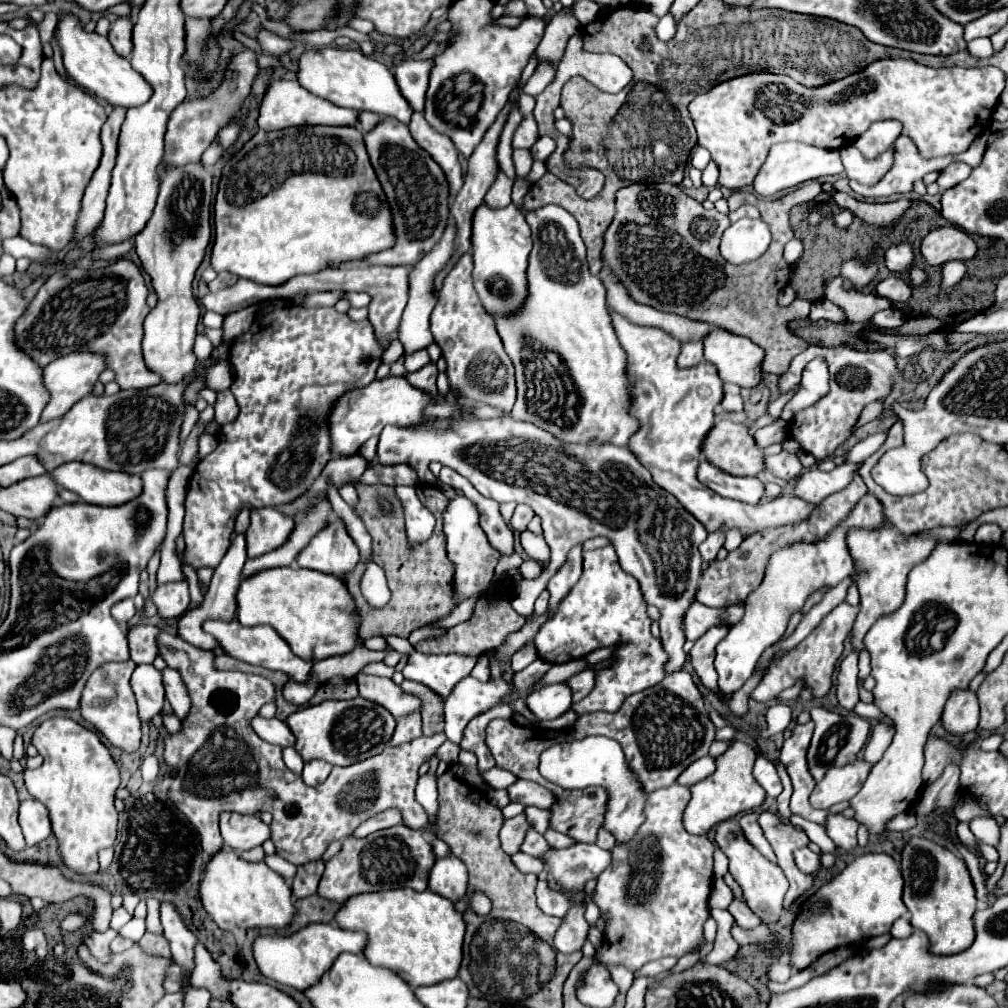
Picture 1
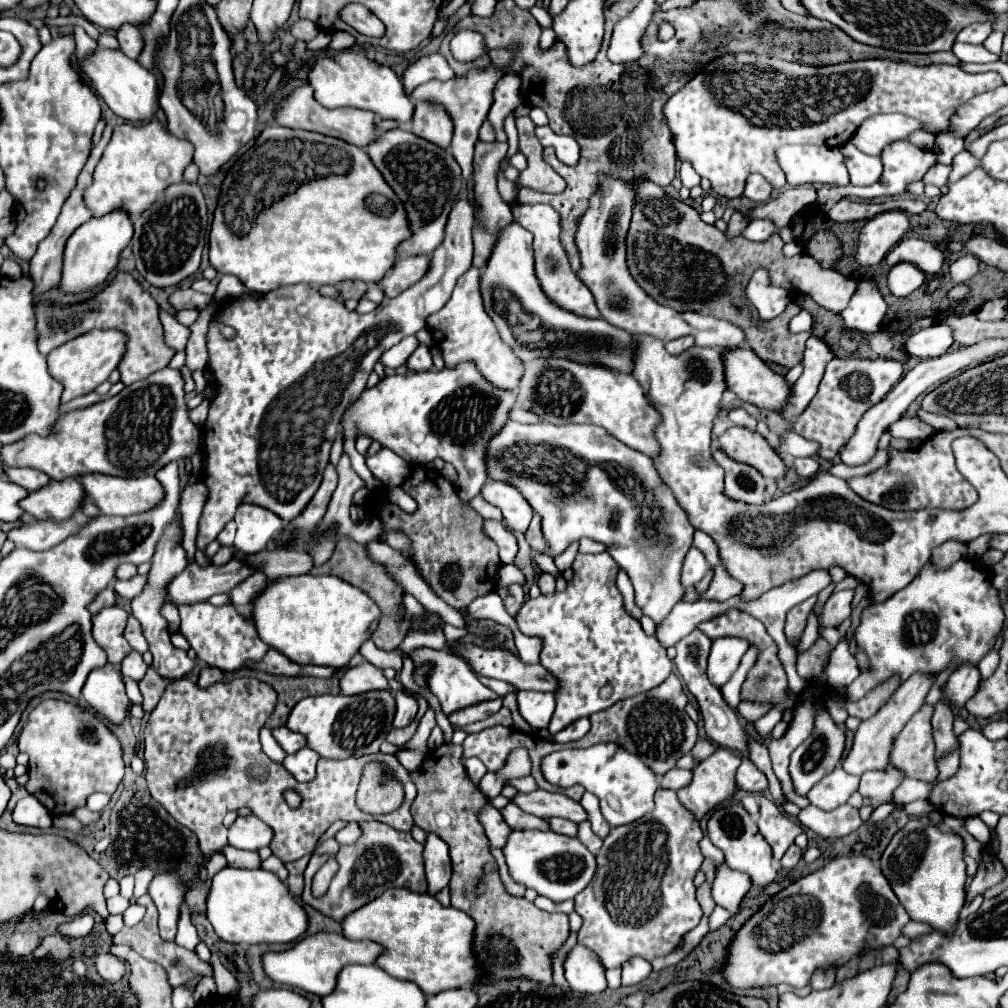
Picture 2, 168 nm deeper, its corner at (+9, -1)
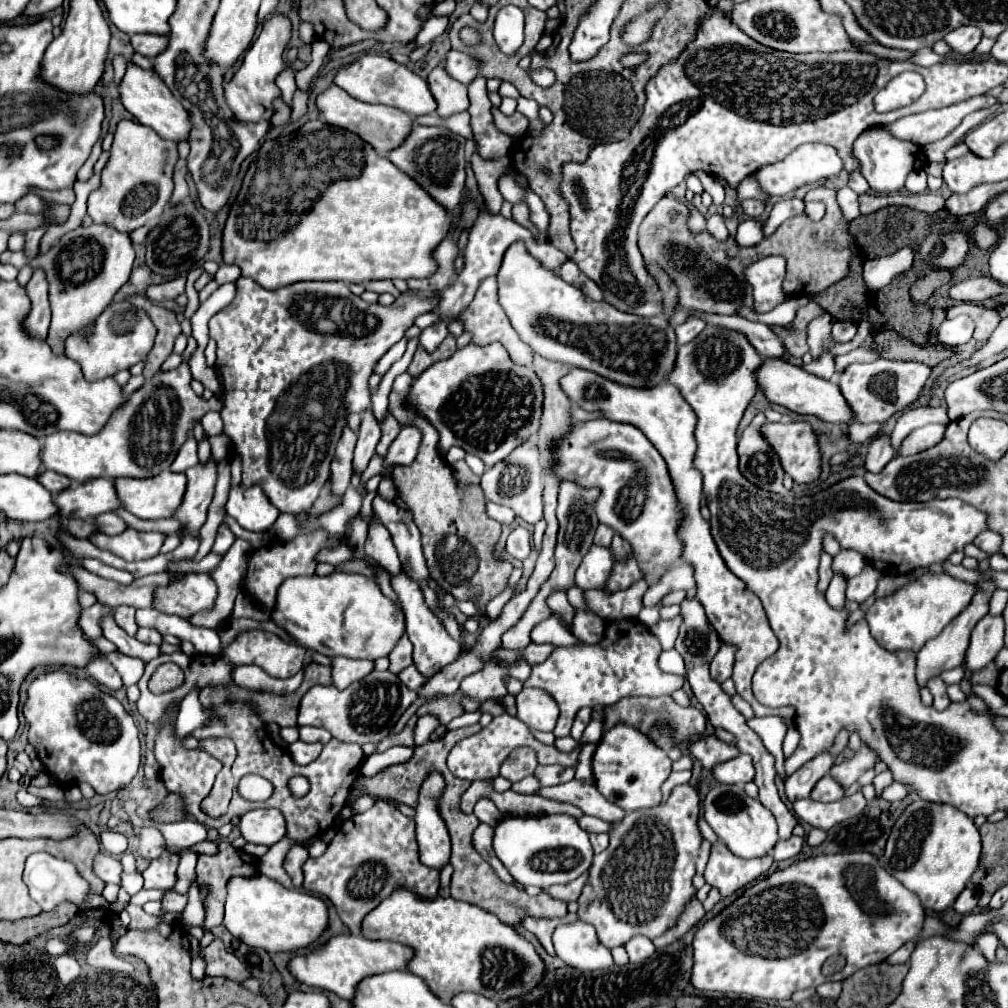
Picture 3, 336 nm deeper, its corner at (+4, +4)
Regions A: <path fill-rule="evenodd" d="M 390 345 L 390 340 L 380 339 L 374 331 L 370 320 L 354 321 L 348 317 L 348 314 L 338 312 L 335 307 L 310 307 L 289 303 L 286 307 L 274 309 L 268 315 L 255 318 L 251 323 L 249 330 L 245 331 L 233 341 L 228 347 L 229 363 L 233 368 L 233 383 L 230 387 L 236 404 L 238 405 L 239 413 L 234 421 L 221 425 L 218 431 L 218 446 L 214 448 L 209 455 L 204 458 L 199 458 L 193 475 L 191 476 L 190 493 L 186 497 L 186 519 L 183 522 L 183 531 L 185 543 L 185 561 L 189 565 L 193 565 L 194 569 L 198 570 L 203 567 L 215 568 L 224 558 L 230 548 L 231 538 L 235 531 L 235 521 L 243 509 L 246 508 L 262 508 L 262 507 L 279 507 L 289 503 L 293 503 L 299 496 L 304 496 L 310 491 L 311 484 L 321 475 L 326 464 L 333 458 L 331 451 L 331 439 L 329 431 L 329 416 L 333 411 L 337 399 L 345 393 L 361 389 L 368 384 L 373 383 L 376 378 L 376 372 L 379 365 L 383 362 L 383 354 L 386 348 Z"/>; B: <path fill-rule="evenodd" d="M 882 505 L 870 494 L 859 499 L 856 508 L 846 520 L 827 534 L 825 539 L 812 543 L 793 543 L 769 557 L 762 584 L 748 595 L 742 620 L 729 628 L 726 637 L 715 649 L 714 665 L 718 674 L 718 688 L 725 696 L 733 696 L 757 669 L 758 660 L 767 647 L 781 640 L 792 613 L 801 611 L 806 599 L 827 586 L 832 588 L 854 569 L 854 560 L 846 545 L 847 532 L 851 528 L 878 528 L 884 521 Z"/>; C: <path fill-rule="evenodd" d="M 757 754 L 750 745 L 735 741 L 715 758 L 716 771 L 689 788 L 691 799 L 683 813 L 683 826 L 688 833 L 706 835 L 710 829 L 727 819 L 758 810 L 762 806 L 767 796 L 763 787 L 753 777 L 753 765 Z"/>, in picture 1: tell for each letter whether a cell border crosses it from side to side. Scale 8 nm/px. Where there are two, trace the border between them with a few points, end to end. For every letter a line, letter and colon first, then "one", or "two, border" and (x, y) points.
A: one
B: one
C: one

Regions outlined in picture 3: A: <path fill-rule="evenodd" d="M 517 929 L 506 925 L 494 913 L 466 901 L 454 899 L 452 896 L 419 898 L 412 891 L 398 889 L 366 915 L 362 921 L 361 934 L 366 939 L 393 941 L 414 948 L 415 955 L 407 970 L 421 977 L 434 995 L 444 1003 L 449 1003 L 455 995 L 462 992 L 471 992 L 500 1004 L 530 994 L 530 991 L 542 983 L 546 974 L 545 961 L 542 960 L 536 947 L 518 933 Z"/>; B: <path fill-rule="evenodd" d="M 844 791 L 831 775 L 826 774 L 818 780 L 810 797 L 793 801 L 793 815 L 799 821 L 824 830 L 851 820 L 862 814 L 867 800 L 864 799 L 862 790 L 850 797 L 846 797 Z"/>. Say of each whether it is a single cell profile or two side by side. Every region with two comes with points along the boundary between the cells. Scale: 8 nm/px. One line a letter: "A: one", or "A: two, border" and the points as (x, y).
A: one
B: two, border (845, 796), (829, 802), (809, 797)

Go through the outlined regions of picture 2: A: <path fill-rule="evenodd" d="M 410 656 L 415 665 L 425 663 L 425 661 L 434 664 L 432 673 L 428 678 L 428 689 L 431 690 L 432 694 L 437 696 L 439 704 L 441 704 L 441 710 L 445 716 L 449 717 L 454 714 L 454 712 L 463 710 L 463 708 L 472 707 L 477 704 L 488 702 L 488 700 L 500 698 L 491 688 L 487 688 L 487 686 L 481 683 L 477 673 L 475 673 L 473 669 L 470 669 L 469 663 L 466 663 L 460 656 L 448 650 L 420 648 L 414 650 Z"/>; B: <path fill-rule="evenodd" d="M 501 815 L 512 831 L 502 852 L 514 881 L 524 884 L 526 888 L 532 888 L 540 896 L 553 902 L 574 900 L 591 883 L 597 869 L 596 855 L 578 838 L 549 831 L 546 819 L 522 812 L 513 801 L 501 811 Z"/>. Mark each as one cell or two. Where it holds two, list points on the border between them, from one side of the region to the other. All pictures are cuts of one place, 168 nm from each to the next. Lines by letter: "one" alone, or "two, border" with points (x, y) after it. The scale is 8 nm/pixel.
A: one
B: two, border (547, 830), (524, 829), (512, 831)

